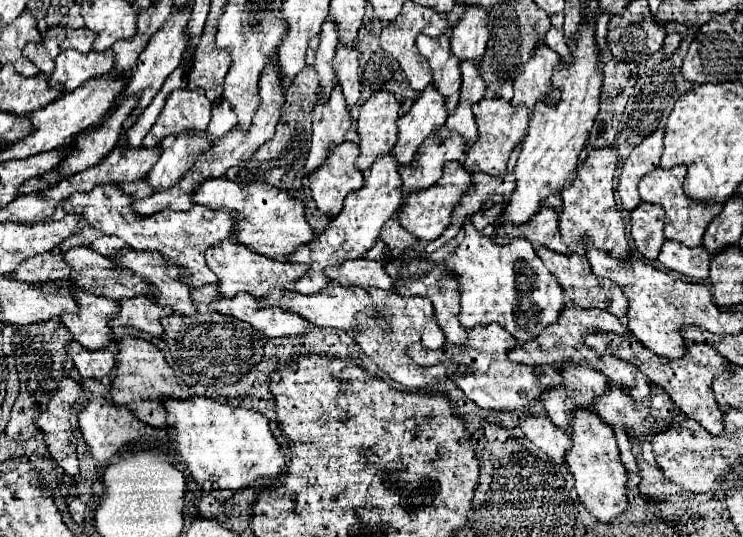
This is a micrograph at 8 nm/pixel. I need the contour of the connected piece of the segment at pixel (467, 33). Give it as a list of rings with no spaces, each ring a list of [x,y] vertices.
[[[470,7],[452,31],[450,51],[458,57],[458,61],[472,61],[474,65],[478,65],[482,61],[486,41],[486,11],[480,7]]]

